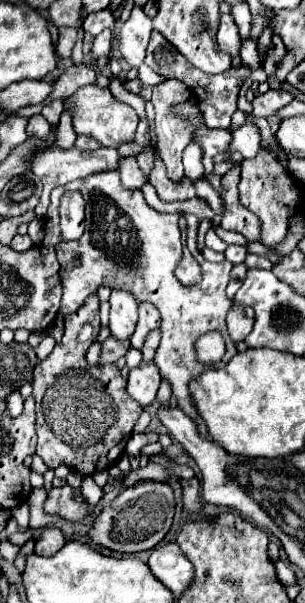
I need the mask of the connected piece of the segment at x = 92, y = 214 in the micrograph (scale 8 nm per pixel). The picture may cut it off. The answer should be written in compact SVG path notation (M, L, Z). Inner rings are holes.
M118 171L96 173L86 179L72 181L64 187L56 187L52 191L50 207L46 213L46 245L54 245L58 253L60 281L64 289L60 313L64 317L76 313L80 305L86 301L86 297L94 295L100 287L122 289L126 293L132 293L132 297L136 297L138 303L152 303L160 311L162 339L154 363L158 365L162 379L170 383L178 407L190 419L196 421L200 437L210 439L206 437L206 425L202 425L202 417L198 417L198 409L194 409L194 401L190 401L188 391L190 381L204 371L204 365L196 359L194 341L202 333L218 329L224 335L226 353L214 367L222 368L229 362L230 357L234 357L236 347L232 345L232 339L228 337L226 329L226 315L232 307L232 301L224 299L222 303L212 303L210 299L208 303L204 303L204 285L182 285L174 277L174 269L180 265L182 259L182 239L178 227L178 219L182 215L190 217L192 213L160 213L152 209L144 201L140 189L128 191L122 187ZM70 189L80 191L86 199L86 231L78 241L64 243L58 239L58 197ZM74 255L78 257L78 261L74 261Z

